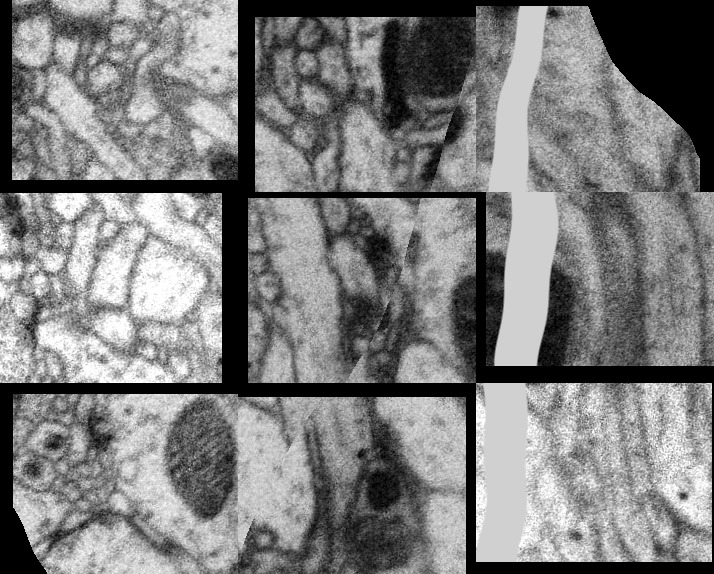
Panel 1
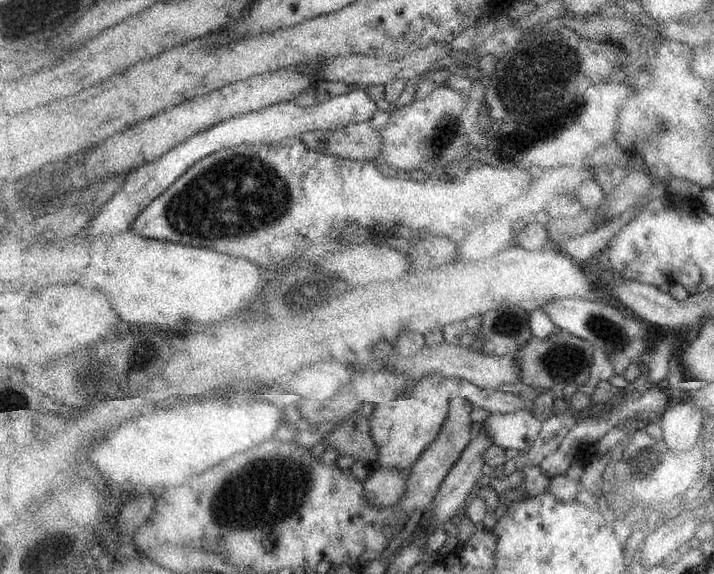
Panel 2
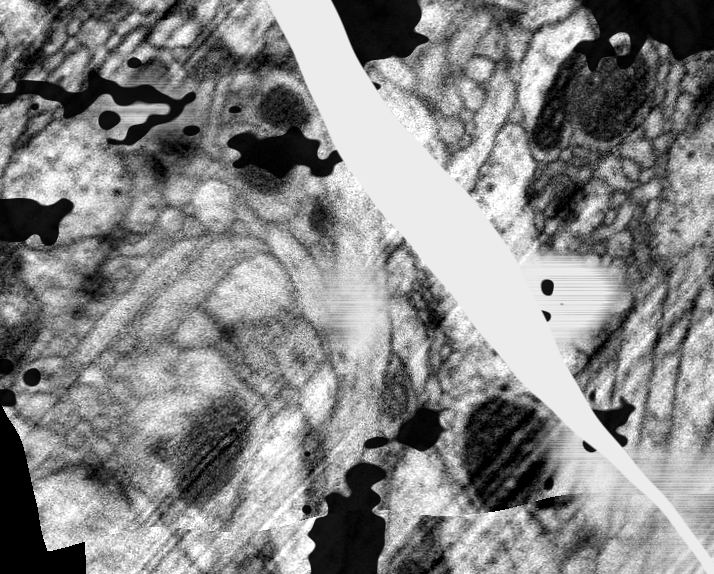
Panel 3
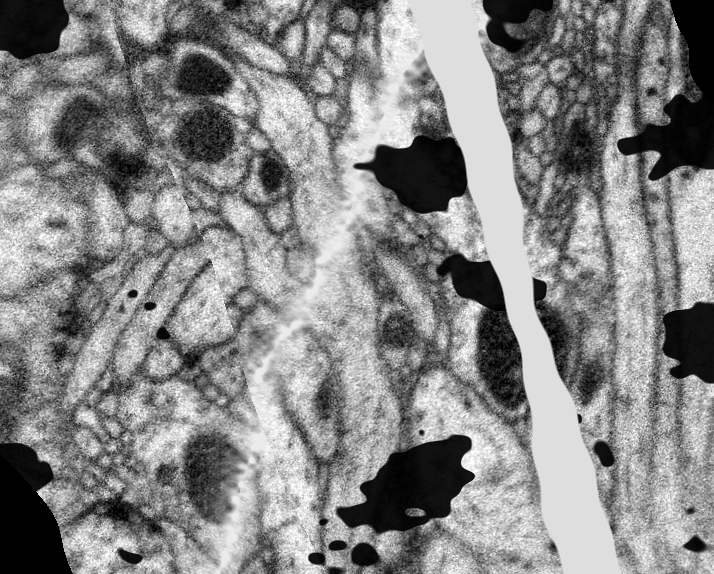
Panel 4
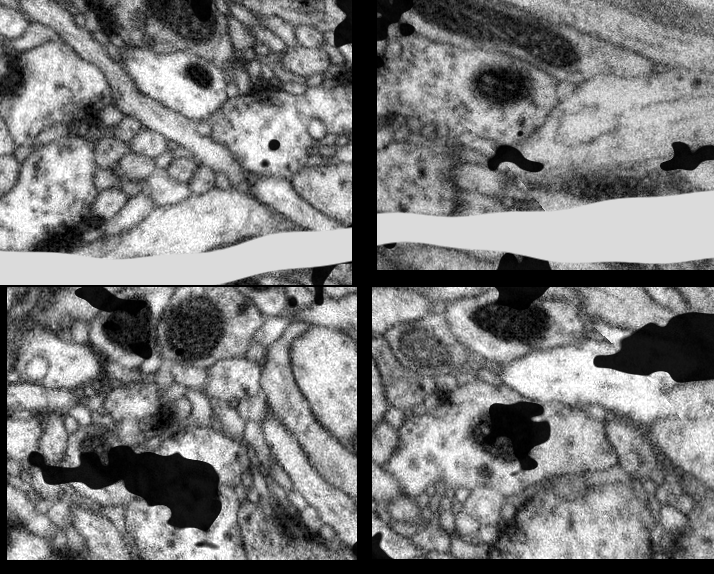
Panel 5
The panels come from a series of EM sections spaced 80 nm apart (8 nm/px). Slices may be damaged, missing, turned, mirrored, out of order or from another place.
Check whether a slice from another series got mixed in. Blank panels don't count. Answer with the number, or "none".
none

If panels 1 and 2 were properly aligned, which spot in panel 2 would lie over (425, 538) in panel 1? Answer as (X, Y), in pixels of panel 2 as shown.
(81, 345)

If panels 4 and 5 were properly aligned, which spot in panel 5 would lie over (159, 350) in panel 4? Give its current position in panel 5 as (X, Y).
(348, 437)

